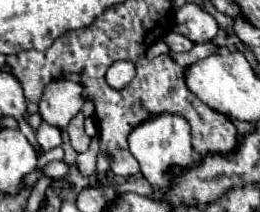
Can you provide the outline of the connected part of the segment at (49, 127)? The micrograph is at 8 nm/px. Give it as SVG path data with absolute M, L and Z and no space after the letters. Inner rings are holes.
M45 120L41 122L41 126L35 132L37 132L37 140L45 152L61 144L61 130L53 124L47 124Z

